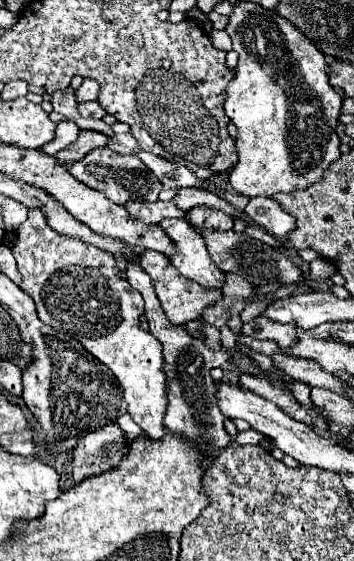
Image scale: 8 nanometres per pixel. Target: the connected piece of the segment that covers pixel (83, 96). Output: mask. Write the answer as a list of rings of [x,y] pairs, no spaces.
[[[84,79],[84,83],[76,89],[76,97],[80,103],[94,101],[94,99],[98,99],[98,95],[100,95],[100,83],[94,79]]]

